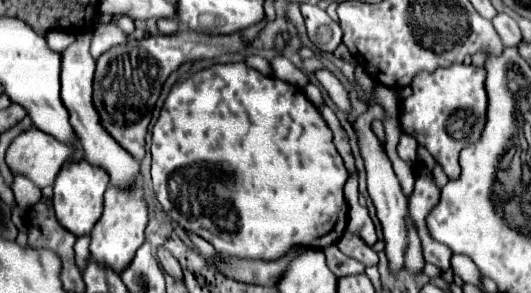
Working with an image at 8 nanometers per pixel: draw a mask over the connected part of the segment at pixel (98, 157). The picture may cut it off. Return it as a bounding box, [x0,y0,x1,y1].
[60,30,140,188]

